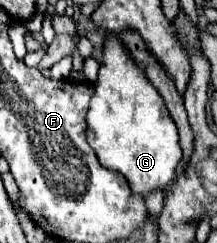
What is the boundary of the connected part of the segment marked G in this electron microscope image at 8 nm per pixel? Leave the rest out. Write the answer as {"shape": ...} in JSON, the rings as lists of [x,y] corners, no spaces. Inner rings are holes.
{"shape":[[[115,33],[105,35],[103,61],[95,81],[95,95],[87,111],[87,141],[105,169],[121,173],[131,191],[147,197],[157,187],[167,187],[181,161],[179,133],[163,103],[163,97],[147,83],[147,77],[123,51]]]}

